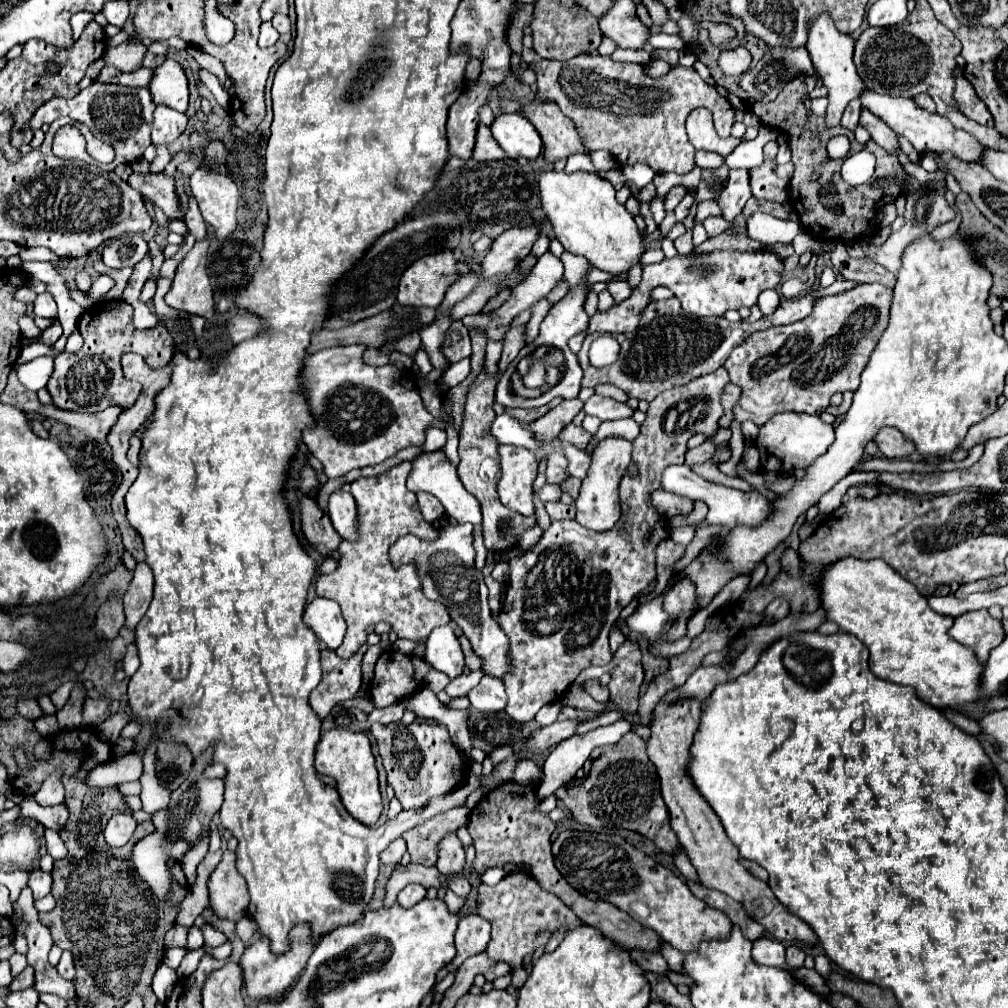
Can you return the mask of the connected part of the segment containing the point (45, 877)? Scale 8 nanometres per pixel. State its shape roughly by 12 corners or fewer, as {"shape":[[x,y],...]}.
{"shape":[[42,870],[30,872],[28,886],[34,900],[50,894],[52,876]]}

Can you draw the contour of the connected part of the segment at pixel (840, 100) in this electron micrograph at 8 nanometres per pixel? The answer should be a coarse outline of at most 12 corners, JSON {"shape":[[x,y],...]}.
{"shape":[[828,14],[808,28],[806,50],[828,88],[828,128],[866,88],[854,38]]}

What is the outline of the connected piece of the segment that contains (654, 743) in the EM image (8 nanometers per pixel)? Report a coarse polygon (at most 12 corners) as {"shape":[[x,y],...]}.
{"shape":[[702,702],[654,708],[648,756],[672,830],[704,886],[780,942],[812,928],[740,866],[688,774]]}

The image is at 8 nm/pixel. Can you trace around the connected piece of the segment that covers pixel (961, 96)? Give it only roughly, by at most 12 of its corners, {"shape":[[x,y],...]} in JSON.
{"shape":[[958,74],[954,100],[958,108],[984,126],[992,114],[972,84]]}

